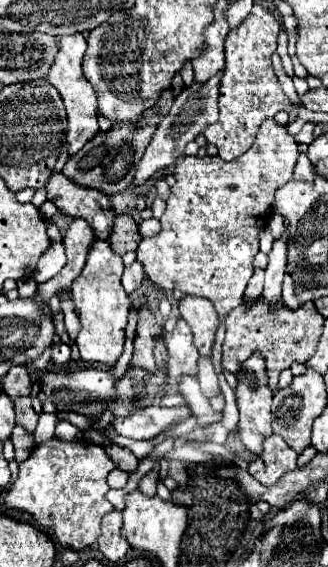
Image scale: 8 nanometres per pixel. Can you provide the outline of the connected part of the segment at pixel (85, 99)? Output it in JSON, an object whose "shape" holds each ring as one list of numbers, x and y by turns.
{"shape":[[71,33,71,35,59,35,59,51,57,57,53,59,53,65,49,67,49,77,47,81,57,87,57,91,61,93,63,101,65,101,65,109,67,109,67,119,69,119,69,127,67,127,67,141,69,141,69,153,77,153,89,139,95,137,95,133,99,133,99,125,97,125,97,97,93,87,89,85,89,81,85,81,85,75,81,71,81,61,87,49,87,41,81,33]]}

